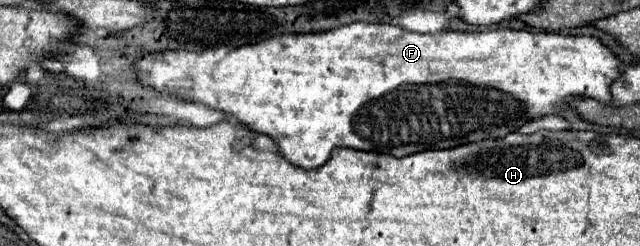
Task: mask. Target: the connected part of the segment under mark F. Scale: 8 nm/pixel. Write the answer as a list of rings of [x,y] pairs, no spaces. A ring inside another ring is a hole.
[[[350,23],[324,33],[312,35],[274,35],[272,39],[264,39],[256,45],[244,45],[236,49],[228,49],[218,45],[202,51],[180,51],[180,49],[162,49],[156,53],[148,53],[134,63],[136,81],[144,87],[152,87],[156,91],[166,91],[172,97],[206,105],[210,109],[222,111],[234,117],[238,123],[246,125],[252,133],[268,135],[278,145],[278,153],[292,165],[302,169],[316,169],[330,159],[330,153],[338,147],[390,153],[394,157],[406,157],[416,151],[426,149],[448,149],[462,143],[474,143],[488,137],[504,137],[514,131],[518,125],[538,119],[548,113],[556,113],[556,109],[570,101],[572,97],[610,97],[610,83],[620,75],[620,61],[614,57],[596,37],[566,37],[558,33],[530,33],[530,31],[512,31],[512,29],[496,29],[496,31],[474,31],[474,33],[458,33],[458,31],[440,31],[440,33],[412,33],[404,31],[396,25],[378,25],[378,23]]]

